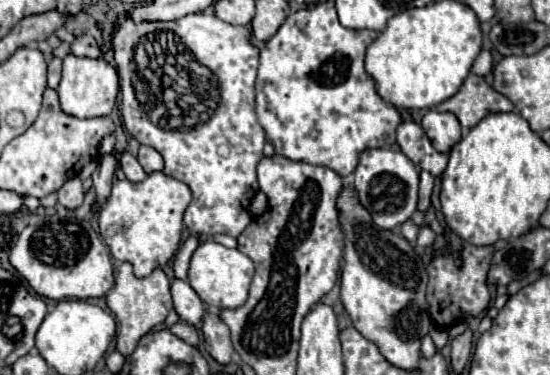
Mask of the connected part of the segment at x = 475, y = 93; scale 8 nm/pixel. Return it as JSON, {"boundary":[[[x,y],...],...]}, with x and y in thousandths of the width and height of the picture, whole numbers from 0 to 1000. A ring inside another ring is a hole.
{"boundary":[[[853,195],[838,237],[791,291],[824,301],[849,349],[893,301],[933,296],[933,275],[922,259],[911,259],[911,248],[904,248],[896,232],[889,232],[878,205]]]}

